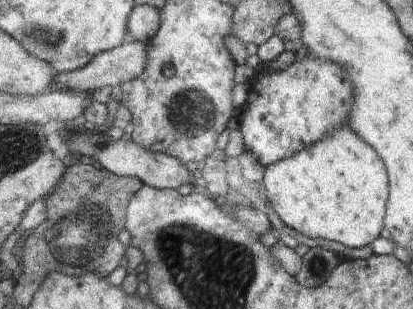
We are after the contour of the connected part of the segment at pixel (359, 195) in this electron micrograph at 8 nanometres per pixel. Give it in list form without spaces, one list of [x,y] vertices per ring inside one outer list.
[[[346,124],[336,126],[325,138],[320,138],[289,158],[284,158],[265,167],[263,175],[267,201],[272,204],[285,225],[300,235],[338,241],[348,247],[370,245],[384,225],[386,202],[389,196],[389,181],[382,159],[352,128]]]

